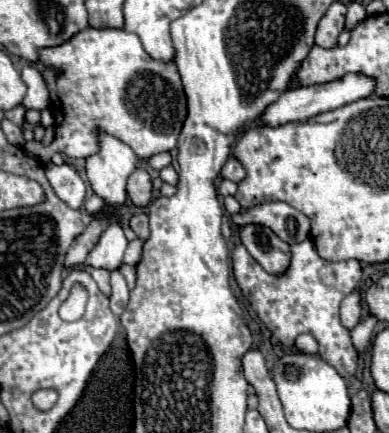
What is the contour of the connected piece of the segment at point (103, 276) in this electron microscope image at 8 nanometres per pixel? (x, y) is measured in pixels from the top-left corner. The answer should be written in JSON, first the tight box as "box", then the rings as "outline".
{"box":[88,267,110,295],"outline":[[[88,267],[88,271],[90,271],[90,275],[96,279],[96,283],[98,283],[98,287],[106,293],[106,295],[110,295],[110,271],[108,269],[96,269],[96,267]]]}

